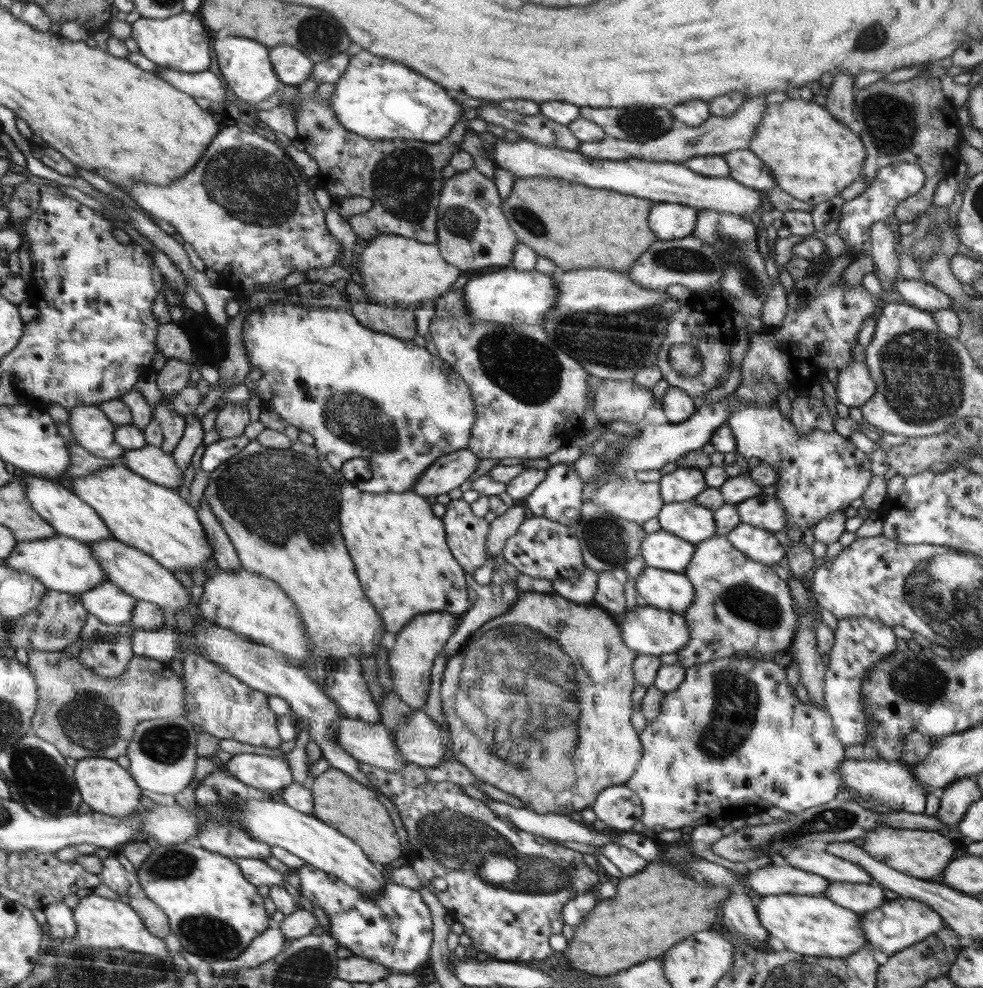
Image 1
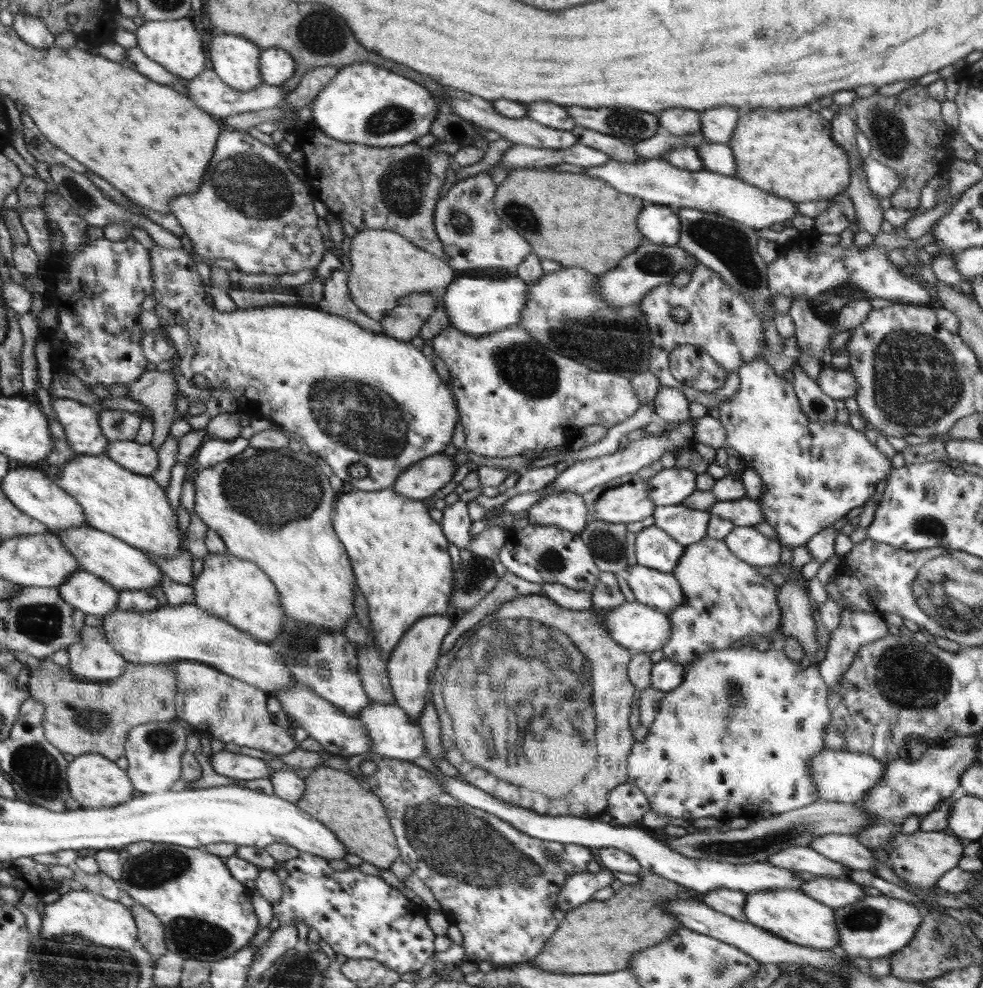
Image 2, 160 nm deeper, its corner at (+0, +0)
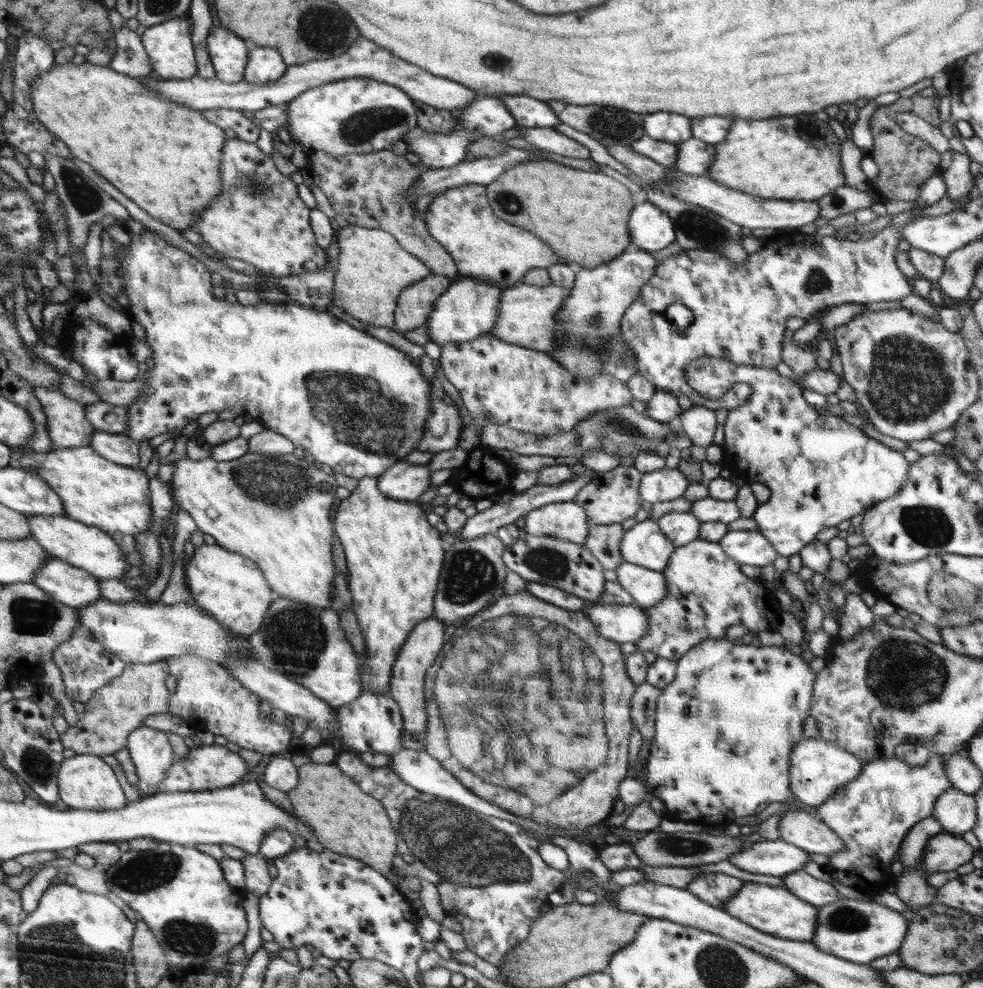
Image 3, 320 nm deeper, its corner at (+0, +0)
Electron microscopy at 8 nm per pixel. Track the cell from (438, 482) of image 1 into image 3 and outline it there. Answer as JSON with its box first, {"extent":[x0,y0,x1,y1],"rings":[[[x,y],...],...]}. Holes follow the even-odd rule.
{"extent":[377,460,430,501],"rings":[[[404,460],[398,461],[377,478],[381,493],[398,501],[414,501],[430,485],[430,470],[426,468],[426,463]]]}

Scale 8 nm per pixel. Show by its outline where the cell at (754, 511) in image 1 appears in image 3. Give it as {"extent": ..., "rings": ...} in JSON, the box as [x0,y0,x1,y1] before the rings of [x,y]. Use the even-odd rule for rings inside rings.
{"extent":[689,497,742,525],"rings":[[[712,497],[693,501],[689,512],[696,516],[701,524],[719,521],[727,525],[742,518],[734,501],[723,501]]]}

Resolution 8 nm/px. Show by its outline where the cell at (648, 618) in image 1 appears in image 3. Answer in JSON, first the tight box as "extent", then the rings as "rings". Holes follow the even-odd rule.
{"extent":[586,602,649,642],"rings":[[[600,602],[590,604],[586,609],[589,619],[604,638],[616,642],[635,642],[649,629],[645,608],[630,605],[610,605]]]}

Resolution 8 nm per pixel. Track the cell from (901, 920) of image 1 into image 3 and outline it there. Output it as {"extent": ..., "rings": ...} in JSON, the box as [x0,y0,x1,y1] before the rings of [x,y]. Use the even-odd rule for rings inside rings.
{"extent":[811,897,908,965],"rings":[[[842,897],[838,902],[817,909],[817,925],[811,943],[822,952],[856,964],[868,965],[875,958],[898,951],[907,933],[908,918],[871,898],[858,901]]]}

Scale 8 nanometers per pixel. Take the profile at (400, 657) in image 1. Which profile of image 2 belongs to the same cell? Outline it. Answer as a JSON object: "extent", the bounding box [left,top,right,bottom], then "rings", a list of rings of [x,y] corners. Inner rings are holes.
{"extent":[386,594,635,817],"rings":[[[541,594],[520,596],[514,601],[502,604],[494,612],[482,618],[476,625],[476,629],[461,641],[458,646],[458,658],[452,663],[450,663],[448,654],[440,654],[444,640],[447,637],[446,634],[449,634],[450,628],[452,628],[450,616],[429,615],[415,622],[405,636],[401,638],[397,648],[393,650],[386,660],[387,675],[391,682],[391,688],[396,693],[395,703],[401,706],[402,710],[408,712],[409,718],[413,719],[413,722],[418,722],[425,710],[425,705],[428,701],[427,697],[431,694],[431,701],[440,721],[441,745],[442,748],[445,748],[445,759],[456,768],[463,781],[470,783],[472,786],[477,786],[488,794],[504,800],[504,802],[520,805],[523,808],[532,808],[532,810],[540,812],[541,815],[598,817],[598,812],[602,812],[606,808],[606,804],[608,804],[608,800],[606,800],[608,793],[628,780],[628,758],[631,753],[630,748],[635,745],[634,738],[632,738],[632,730],[628,726],[628,718],[630,718],[630,710],[632,710],[630,704],[634,700],[634,685],[630,682],[628,675],[632,654],[621,643],[614,642],[612,635],[609,633],[609,627],[598,618],[596,612],[592,612],[592,608],[568,610],[566,607],[558,606],[557,603],[554,603],[554,600],[548,599]],[[436,666],[438,666],[438,670],[435,670]],[[432,672],[434,672],[434,682],[430,682],[429,679]],[[508,694],[512,698],[510,702],[508,702]],[[532,712],[536,712],[536,714],[532,714]],[[448,713],[453,715],[454,734],[452,734],[452,722],[450,722]],[[542,740],[548,740],[548,742],[542,742]],[[454,745],[462,750],[463,756],[460,756],[460,752],[454,748]],[[534,792],[540,792],[540,794],[534,794]],[[542,794],[550,796],[552,804],[548,804],[548,798],[542,796]],[[558,796],[562,796],[562,798],[558,798]]]}

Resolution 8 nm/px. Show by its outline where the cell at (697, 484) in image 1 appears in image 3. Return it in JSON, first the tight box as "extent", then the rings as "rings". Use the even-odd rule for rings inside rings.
{"extent":[640,468,690,502],"rings":[[[677,468],[655,470],[642,475],[640,482],[641,499],[650,502],[666,502],[683,496],[690,482]]]}

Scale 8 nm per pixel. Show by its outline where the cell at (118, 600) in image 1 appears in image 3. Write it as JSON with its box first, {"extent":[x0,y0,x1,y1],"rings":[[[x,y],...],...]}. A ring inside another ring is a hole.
{"extent":[32,559,102,609],"rings":[[[60,559],[48,560],[33,579],[32,584],[42,588],[50,598],[74,609],[90,606],[102,598],[94,575]]]}

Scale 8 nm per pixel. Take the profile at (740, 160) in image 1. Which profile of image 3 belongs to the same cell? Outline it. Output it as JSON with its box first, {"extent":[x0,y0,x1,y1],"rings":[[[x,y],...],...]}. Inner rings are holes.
{"extent":[673,137,715,175],"rings":[[[690,137],[678,144],[673,168],[690,175],[704,175],[715,155],[715,145]]]}

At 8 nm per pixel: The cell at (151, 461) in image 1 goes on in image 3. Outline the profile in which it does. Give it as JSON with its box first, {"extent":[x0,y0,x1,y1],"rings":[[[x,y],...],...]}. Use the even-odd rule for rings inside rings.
{"extent":[92,430,140,466],"rings":[[[96,430],[92,436],[92,448],[112,462],[124,466],[136,466],[140,462],[139,443],[125,433],[110,434]]]}

